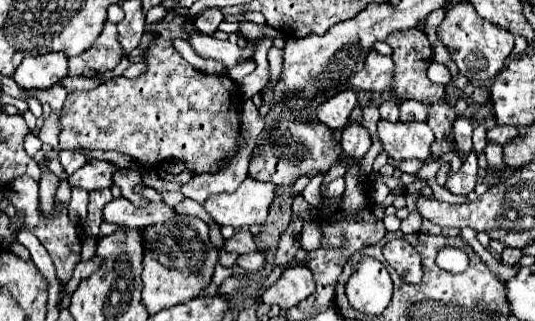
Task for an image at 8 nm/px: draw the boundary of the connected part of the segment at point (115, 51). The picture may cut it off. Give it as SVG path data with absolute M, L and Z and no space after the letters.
M105 21L101 35L95 39L91 49L81 53L79 57L69 59L67 77L83 77L83 69L95 69L97 73L113 69L121 59L121 49L117 41L117 29L111 21Z

